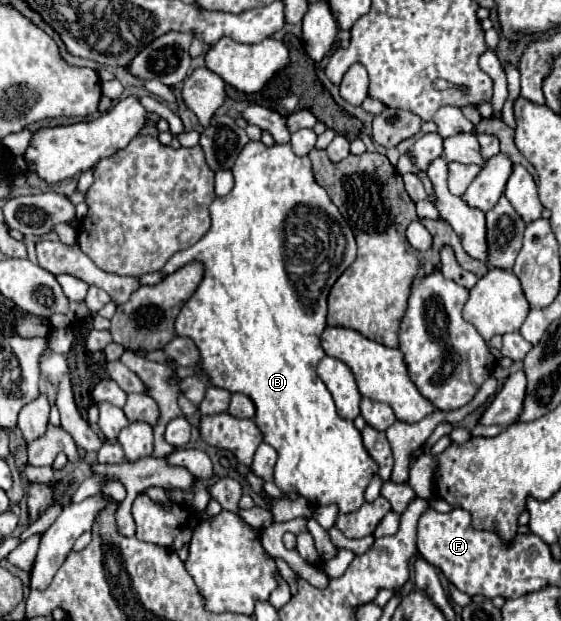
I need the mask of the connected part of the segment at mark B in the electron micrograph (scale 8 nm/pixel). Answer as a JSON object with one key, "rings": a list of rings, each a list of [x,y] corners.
{"rings":[[[249,141],[245,145],[245,149],[239,153],[239,157],[237,157],[237,161],[233,165],[233,177],[235,177],[235,187],[231,189],[231,193],[225,195],[225,197],[217,197],[211,203],[211,207],[209,207],[209,211],[211,211],[211,227],[209,227],[209,231],[195,245],[191,245],[189,249],[175,253],[167,261],[167,265],[163,267],[165,273],[175,273],[177,269],[181,269],[183,265],[187,265],[191,261],[201,261],[205,265],[205,277],[203,277],[199,289],[193,293],[193,297],[181,309],[181,313],[177,317],[177,323],[175,323],[175,331],[177,331],[177,335],[191,337],[195,341],[195,345],[201,351],[201,365],[209,373],[211,383],[215,387],[221,387],[221,389],[227,389],[227,391],[245,393],[253,401],[253,405],[257,409],[255,423],[263,431],[265,443],[271,445],[277,451],[277,455],[279,455],[277,465],[275,465],[275,485],[281,487],[287,493],[295,491],[295,493],[303,495],[309,503],[315,503],[317,507],[335,505],[339,515],[355,513],[355,511],[359,511],[359,505],[363,505],[363,501],[365,501],[363,499],[365,487],[377,475],[377,465],[369,457],[369,453],[365,451],[363,441],[361,441],[361,433],[355,429],[353,421],[345,421],[345,419],[341,419],[337,415],[331,393],[327,391],[325,383],[315,373],[317,363],[325,357],[325,351],[321,349],[321,333],[327,327],[327,295],[329,295],[333,283],[341,277],[341,273],[357,257],[357,245],[355,245],[353,231],[347,225],[347,221],[343,219],[343,215],[339,213],[339,209],[329,199],[329,195],[325,193],[325,189],[315,183],[313,173],[311,173],[309,157],[297,157],[291,151],[291,145],[265,147],[261,141]]]}

